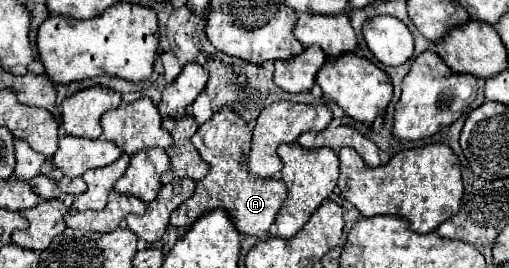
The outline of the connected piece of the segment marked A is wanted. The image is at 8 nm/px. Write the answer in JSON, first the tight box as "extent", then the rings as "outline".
{"extent":[171,107,287,237],"outline":[[[221,107],[207,123],[197,129],[191,141],[199,151],[201,159],[207,161],[211,169],[205,179],[197,181],[193,197],[181,203],[171,213],[171,225],[189,227],[211,209],[223,207],[235,217],[235,225],[241,233],[263,237],[275,223],[277,213],[281,211],[281,205],[287,199],[287,187],[281,179],[261,179],[249,173],[247,155],[251,143],[251,129],[247,127],[245,119],[231,107]]]}

